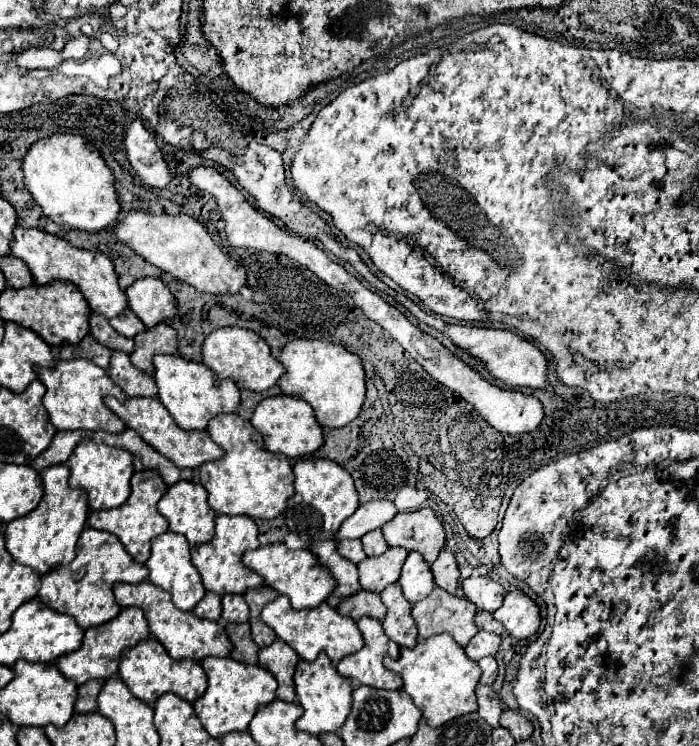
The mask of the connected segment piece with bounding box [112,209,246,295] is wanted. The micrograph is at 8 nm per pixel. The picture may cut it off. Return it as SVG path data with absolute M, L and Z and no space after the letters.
M132 209L120 223L112 227L112 233L144 261L196 287L198 291L226 295L238 293L238 289L246 285L246 271L240 269L238 259L226 255L208 229L190 215L154 215L142 209Z

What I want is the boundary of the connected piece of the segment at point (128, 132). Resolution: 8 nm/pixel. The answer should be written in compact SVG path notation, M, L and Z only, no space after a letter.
M134 119L124 129L124 151L128 163L138 173L142 183L160 189L170 183L172 175L156 145L156 139L148 129L144 129L140 119Z

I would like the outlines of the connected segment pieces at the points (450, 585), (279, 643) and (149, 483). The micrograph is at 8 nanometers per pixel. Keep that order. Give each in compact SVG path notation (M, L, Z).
M442 549L438 559L430 565L430 569L434 573L434 581L436 581L438 587L446 589L448 593L456 591L456 585L458 585L458 579L460 579L460 571L458 571L458 563L456 563L456 557L452 555L452 551Z
M276 639L272 645L260 649L258 653L258 665L268 669L276 681L278 681L278 689L276 689L276 697L282 701L294 701L296 699L296 691L294 691L294 669L298 663L298 653L286 645L282 639Z
M154 471L134 473L134 477L132 477L132 495L128 497L128 501L124 505L116 507L116 509L90 511L86 523L92 529L114 533L122 541L122 545L126 547L126 551L132 555L134 561L146 563L148 557L150 557L150 541L156 535L160 535L168 529L168 521L156 509L156 503L164 493L166 493L166 485L164 485L164 481L158 473L154 473Z

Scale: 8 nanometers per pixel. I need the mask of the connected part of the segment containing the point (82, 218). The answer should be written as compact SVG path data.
M56 133L38 139L22 157L22 173L24 187L28 187L34 201L42 207L42 213L54 223L92 233L116 223L120 205L114 191L114 175L100 157L100 151L84 137Z

